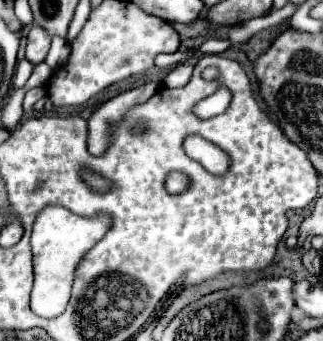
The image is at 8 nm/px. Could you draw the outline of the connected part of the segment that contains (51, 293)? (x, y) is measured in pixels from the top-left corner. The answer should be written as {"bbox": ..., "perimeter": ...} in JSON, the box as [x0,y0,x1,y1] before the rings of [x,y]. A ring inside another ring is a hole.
{"bbox":[31,205,111,317],"perimeter":[[[49,205],[45,207],[35,223],[31,233],[31,247],[33,247],[33,267],[35,267],[35,285],[31,293],[31,309],[39,317],[57,317],[67,307],[67,301],[71,297],[71,283],[73,283],[73,271],[85,251],[89,251],[97,241],[103,239],[103,235],[111,229],[111,217],[109,215],[93,215],[93,217],[81,217],[71,213],[65,207]]]}

